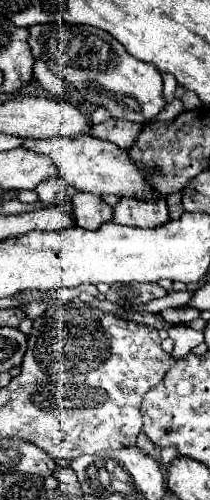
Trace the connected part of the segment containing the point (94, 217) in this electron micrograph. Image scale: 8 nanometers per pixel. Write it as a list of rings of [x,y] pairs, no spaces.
[[[80,192],[72,198],[76,224],[82,228],[98,228],[112,218],[112,206],[100,200],[100,196]]]

